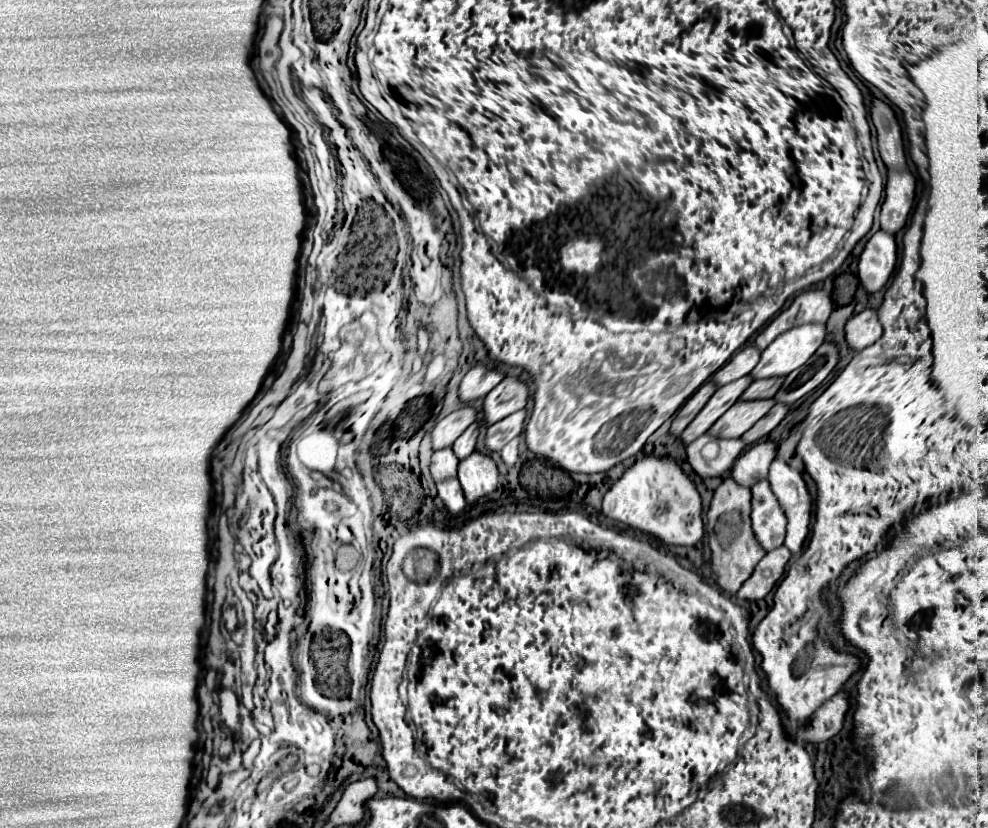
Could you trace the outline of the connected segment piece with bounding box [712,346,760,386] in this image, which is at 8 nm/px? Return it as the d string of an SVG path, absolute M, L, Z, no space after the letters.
M746 346L740 352L736 352L714 376L712 382L716 382L716 386L724 386L730 384L746 374L750 374L750 370L758 364L760 360L760 350L754 346Z

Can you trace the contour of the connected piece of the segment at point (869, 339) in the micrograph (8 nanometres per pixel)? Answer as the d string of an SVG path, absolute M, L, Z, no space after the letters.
M864 310L852 316L846 322L844 332L846 332L846 342L854 352L860 352L866 346L874 344L882 336L882 326L876 318L876 310Z

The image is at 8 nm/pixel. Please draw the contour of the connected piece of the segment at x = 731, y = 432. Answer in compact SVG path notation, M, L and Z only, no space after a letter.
M752 400L752 402L738 402L732 406L724 416L716 420L710 428L710 436L714 438L740 438L748 432L776 402L774 400Z

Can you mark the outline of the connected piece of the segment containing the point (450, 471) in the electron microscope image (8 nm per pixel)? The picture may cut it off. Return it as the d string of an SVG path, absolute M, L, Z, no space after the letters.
M444 448L440 452L432 454L432 462L430 462L430 474L434 482L444 482L448 478L456 476L456 466L458 460L452 452L452 448Z

